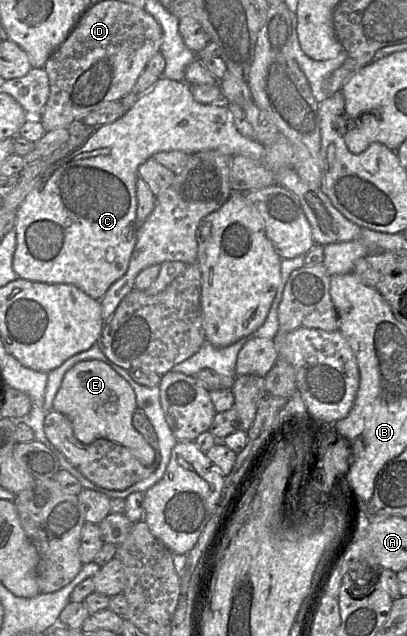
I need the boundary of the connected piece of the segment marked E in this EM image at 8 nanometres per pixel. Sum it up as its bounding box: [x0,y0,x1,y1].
[52,360,155,466]

